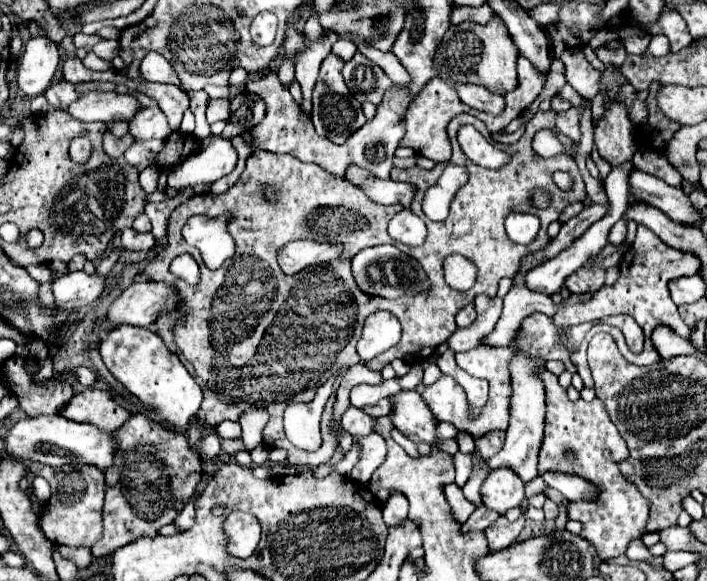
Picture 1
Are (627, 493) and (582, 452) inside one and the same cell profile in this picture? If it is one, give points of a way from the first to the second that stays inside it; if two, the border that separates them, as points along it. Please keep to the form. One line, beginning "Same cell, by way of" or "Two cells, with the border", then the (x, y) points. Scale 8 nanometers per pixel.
Same cell, by way of (601, 477)

